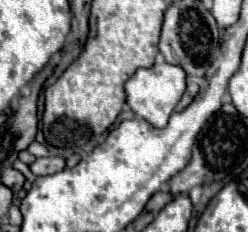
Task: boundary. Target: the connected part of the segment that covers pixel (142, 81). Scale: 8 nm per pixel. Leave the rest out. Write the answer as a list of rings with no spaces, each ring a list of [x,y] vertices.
[[[158,61],[148,69],[138,69],[124,85],[126,103],[134,111],[136,117],[148,121],[152,127],[164,127],[168,117],[172,115],[176,103],[186,91],[186,73],[180,65],[170,65],[166,61]]]

